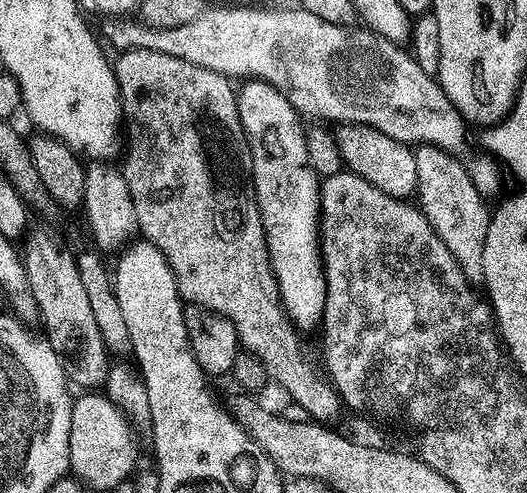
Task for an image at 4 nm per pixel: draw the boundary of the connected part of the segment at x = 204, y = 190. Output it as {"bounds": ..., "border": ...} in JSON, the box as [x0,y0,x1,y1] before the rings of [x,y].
{"bounds":[113,49,340,423],"border":[[[128,49],[117,56],[113,67],[122,100],[124,153],[126,149],[120,168],[132,195],[132,207],[136,207],[139,234],[164,255],[176,279],[178,295],[186,305],[208,307],[208,311],[224,315],[236,327],[239,346],[264,363],[267,378],[273,384],[275,381],[306,412],[303,414],[307,418],[319,423],[333,422],[340,410],[338,391],[302,354],[299,332],[282,305],[278,280],[270,266],[264,223],[254,197],[250,148],[240,123],[238,94],[235,86],[230,86],[231,78],[160,51]]]}

